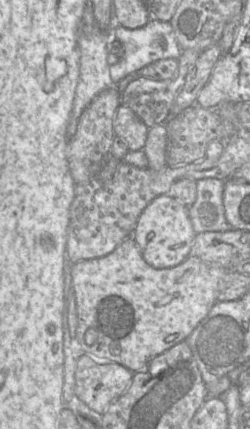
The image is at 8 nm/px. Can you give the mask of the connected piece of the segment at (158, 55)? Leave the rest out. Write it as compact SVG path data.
M151 18L143 27L115 29L117 39L124 45L124 57L110 66L112 81L117 85L126 76L161 59L179 59L182 49L170 22Z

